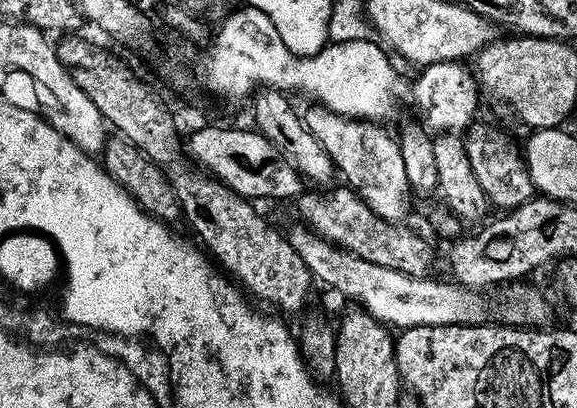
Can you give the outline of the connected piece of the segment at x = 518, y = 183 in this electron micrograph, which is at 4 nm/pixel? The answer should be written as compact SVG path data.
M476 121L465 130L464 147L473 174L493 208L511 211L535 196L534 182L528 173L525 156L519 144L517 147L506 134Z

